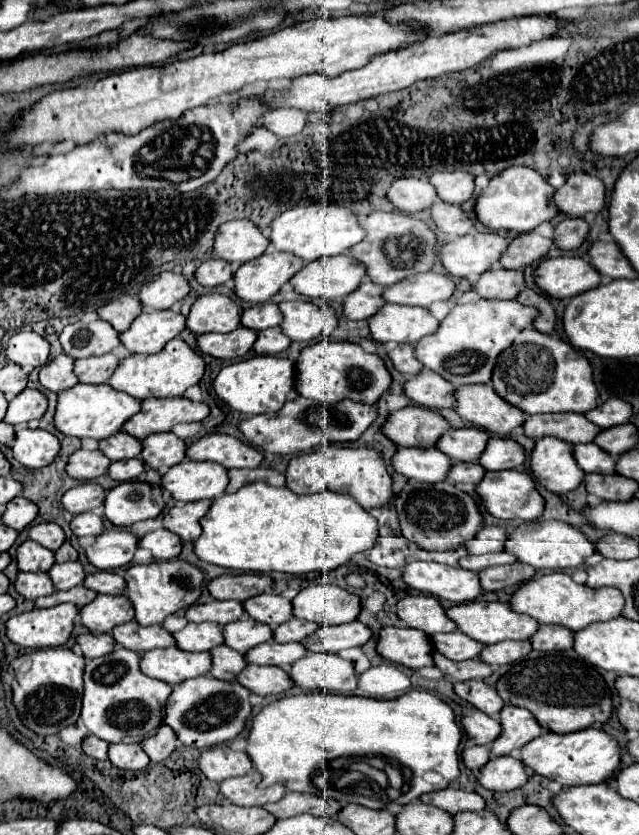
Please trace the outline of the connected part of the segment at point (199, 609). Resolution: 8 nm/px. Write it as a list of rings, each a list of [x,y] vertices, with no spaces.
[[[211,601],[211,603],[195,603],[185,611],[185,619],[193,623],[213,621],[217,625],[227,625],[243,617],[243,603],[239,601]]]

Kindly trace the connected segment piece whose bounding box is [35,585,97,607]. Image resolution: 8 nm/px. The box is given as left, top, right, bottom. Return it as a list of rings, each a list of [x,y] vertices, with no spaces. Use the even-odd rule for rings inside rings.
[[[77,585],[77,587],[69,589],[69,591],[55,591],[49,597],[35,599],[35,607],[55,607],[59,603],[73,603],[77,607],[83,607],[83,605],[91,603],[95,597],[97,597],[95,591],[91,591],[91,589],[83,587],[83,585]]]

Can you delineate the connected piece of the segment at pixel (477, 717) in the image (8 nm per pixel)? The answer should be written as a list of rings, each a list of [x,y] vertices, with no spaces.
[[[471,709],[469,713],[465,713],[461,725],[469,741],[475,745],[491,745],[501,733],[499,721],[491,719],[489,715],[483,715],[479,709]]]

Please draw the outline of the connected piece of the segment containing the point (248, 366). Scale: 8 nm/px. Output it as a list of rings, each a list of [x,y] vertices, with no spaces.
[[[257,355],[249,357],[237,363],[231,363],[219,371],[219,375],[213,381],[215,393],[235,411],[245,413],[245,415],[259,415],[259,413],[273,413],[277,411],[289,397],[291,391],[295,391],[295,365],[287,357],[277,357],[277,355]]]

